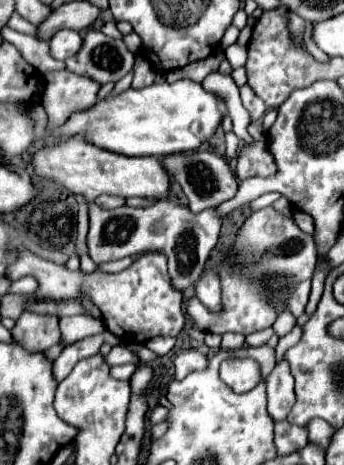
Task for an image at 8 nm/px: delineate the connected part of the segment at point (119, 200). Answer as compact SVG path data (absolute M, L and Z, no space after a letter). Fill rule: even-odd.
M103 195L103 197L97 197L95 203L103 209L115 209L115 207L121 207L125 205L125 199L123 197L111 197L111 195Z

